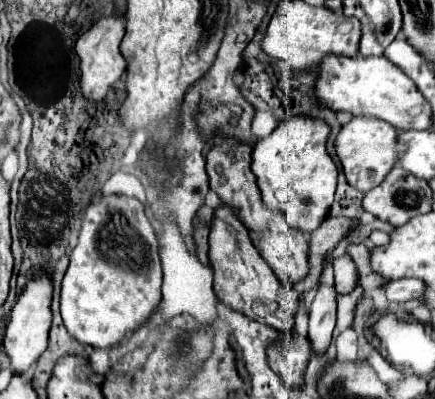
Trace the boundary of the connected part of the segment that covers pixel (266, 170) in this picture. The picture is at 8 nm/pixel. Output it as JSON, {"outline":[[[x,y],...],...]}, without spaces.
{"outline":[[[295,116],[295,118],[287,118],[281,126],[277,126],[273,130],[273,134],[269,134],[261,142],[257,142],[253,148],[253,166],[251,168],[257,178],[263,202],[269,208],[281,210],[287,216],[287,224],[301,232],[317,230],[317,226],[325,220],[325,216],[333,204],[333,194],[335,194],[335,184],[337,184],[337,166],[325,150],[329,130],[331,128],[323,120]]]}

